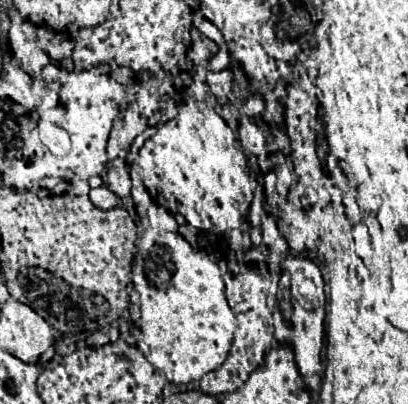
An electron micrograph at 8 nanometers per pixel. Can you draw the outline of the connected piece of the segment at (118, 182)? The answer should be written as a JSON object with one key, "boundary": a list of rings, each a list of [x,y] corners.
{"boundary":[[[109,168],[109,172],[107,172],[107,186],[119,198],[129,196],[129,190],[131,190],[131,176],[129,176],[129,172],[123,170],[123,168]]]}

